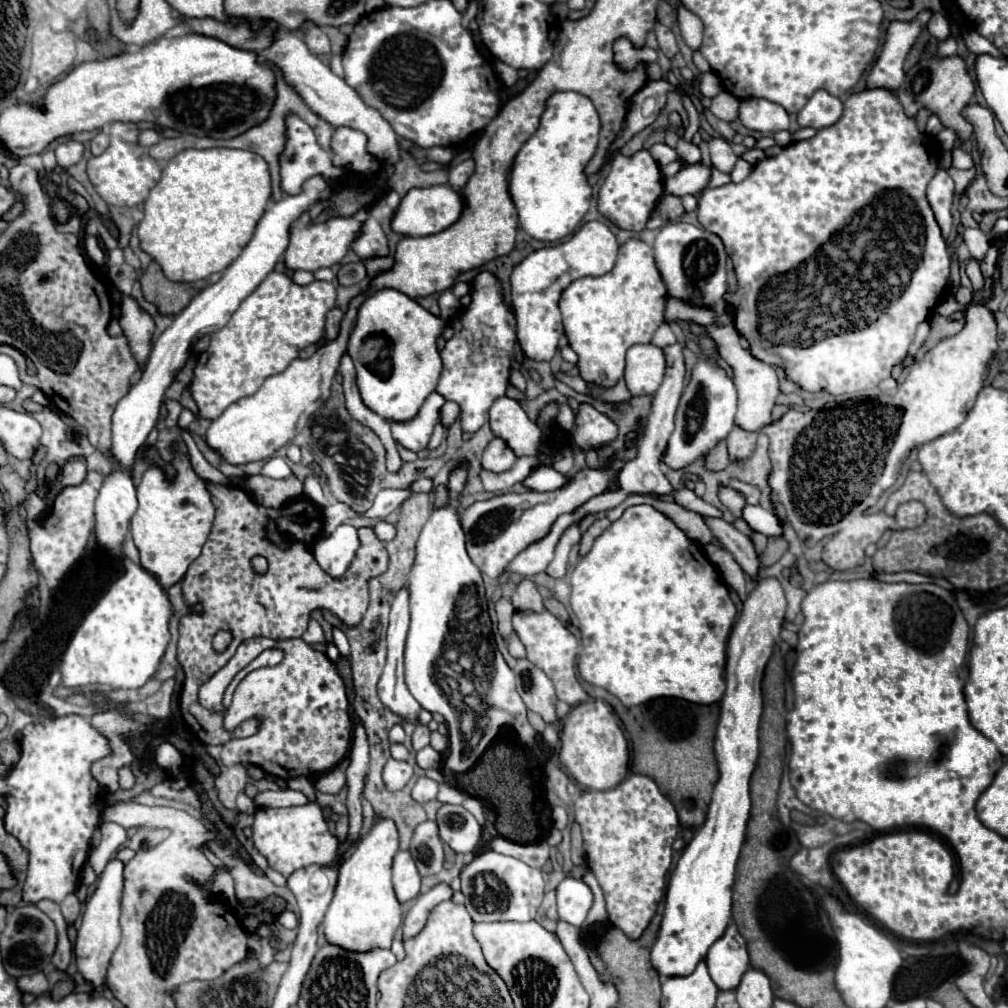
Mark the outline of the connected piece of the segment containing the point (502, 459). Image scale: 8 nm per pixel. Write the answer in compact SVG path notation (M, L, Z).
M493 437L487 443L483 457L481 457L483 469L489 469L493 473L503 473L503 471L511 469L515 461L517 461L515 453L511 451L511 447L501 437Z

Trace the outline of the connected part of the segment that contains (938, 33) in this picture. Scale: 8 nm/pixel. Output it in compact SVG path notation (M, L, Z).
M933 13L931 21L927 23L927 29L929 29L929 33L931 33L933 37L937 37L939 41L943 41L943 39L947 39L947 37L951 35L949 21L947 21L947 17L945 17L943 13Z

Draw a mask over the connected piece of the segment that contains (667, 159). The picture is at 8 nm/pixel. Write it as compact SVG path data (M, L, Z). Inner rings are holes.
M655 143L655 145L651 147L651 151L653 151L655 159L657 159L661 165L665 165L665 163L671 163L673 159L677 159L677 153L675 153L675 149L667 147L667 143Z

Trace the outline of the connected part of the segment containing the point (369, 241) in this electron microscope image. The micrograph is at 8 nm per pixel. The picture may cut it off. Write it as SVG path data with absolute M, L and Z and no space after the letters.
M369 217L363 223L363 231L361 235L355 239L355 243L351 245L351 249L365 261L365 259L373 259L373 257L387 257L389 255L389 247L387 247L387 237L383 233L383 229L379 227L379 223Z

